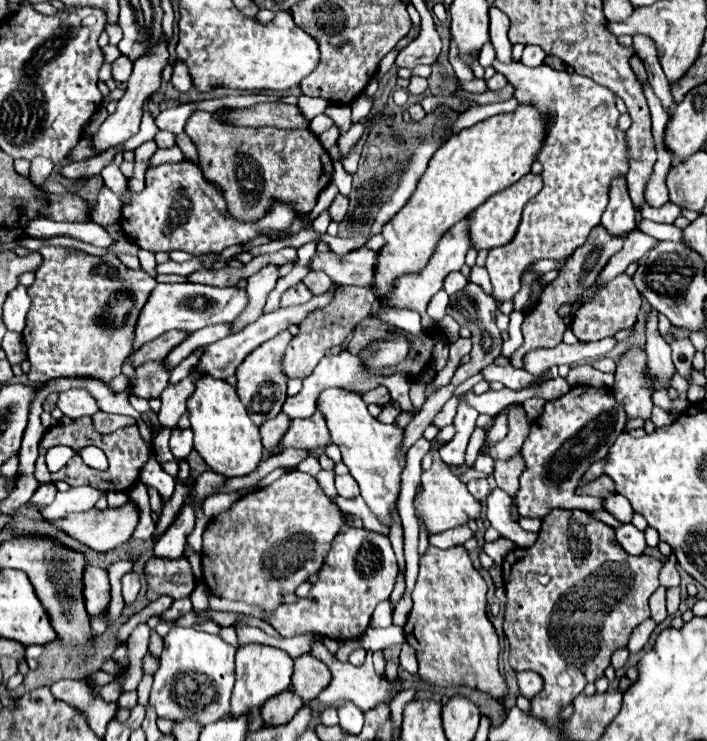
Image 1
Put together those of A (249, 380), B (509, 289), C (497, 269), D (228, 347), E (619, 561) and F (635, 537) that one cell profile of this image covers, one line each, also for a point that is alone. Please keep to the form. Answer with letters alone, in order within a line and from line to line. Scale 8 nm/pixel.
A
B C
D
E
F

